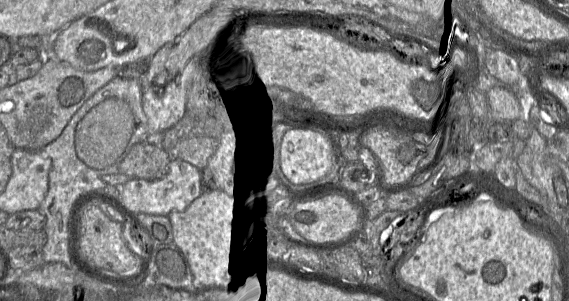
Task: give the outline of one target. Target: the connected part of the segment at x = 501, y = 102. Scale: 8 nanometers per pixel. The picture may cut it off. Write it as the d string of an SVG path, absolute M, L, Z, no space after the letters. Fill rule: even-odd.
M494 86L486 95L492 121L511 123L522 117L520 102L509 87Z

